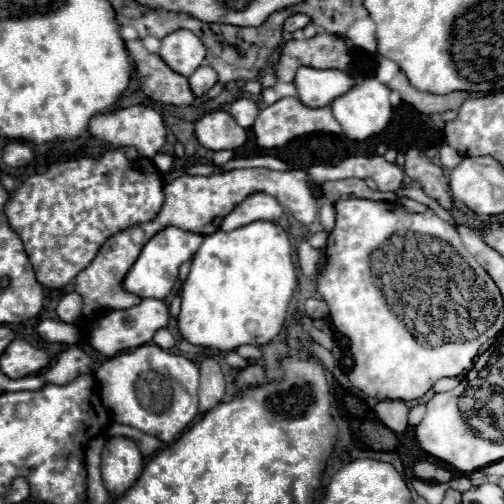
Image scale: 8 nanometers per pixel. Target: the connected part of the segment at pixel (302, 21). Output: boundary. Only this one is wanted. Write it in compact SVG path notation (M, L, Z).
M294 13L294 15L290 15L290 17L286 19L286 23L284 23L284 31L288 31L288 33L294 33L294 31L300 31L300 29L304 29L308 23L310 23L310 17L308 17L308 15Z

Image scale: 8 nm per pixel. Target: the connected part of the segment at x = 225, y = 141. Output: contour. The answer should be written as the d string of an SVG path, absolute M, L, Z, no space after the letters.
M214 111L196 121L198 143L206 149L238 149L246 143L248 133L226 111Z

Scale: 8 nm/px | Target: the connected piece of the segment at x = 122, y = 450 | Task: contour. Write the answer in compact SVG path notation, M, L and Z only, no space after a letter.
M108 437L102 449L102 481L104 487L122 495L140 477L144 459L130 437Z

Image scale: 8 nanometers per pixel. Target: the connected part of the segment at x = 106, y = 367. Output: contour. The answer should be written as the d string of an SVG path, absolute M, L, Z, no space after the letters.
M148 343L132 353L116 355L102 363L94 375L102 403L116 423L132 425L164 443L174 443L199 413L198 365L184 355L166 353L158 345Z

